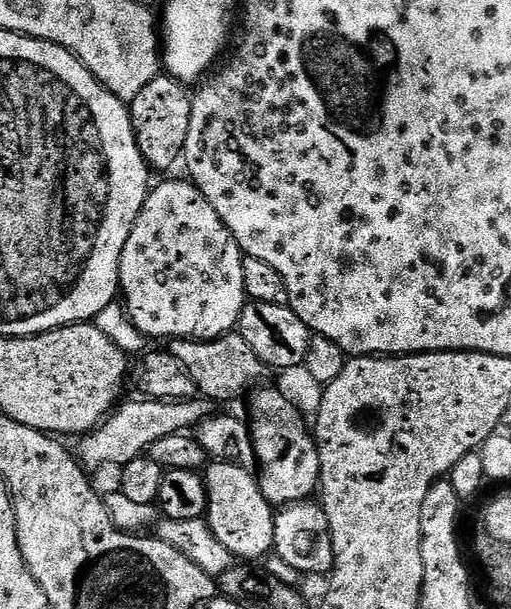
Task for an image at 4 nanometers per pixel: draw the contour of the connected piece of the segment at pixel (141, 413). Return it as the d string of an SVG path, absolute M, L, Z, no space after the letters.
M200 397L188 401L141 400L119 404L100 424L81 436L76 455L82 467L90 471L106 464L123 467L149 450L154 442L199 426L216 409L213 402Z

